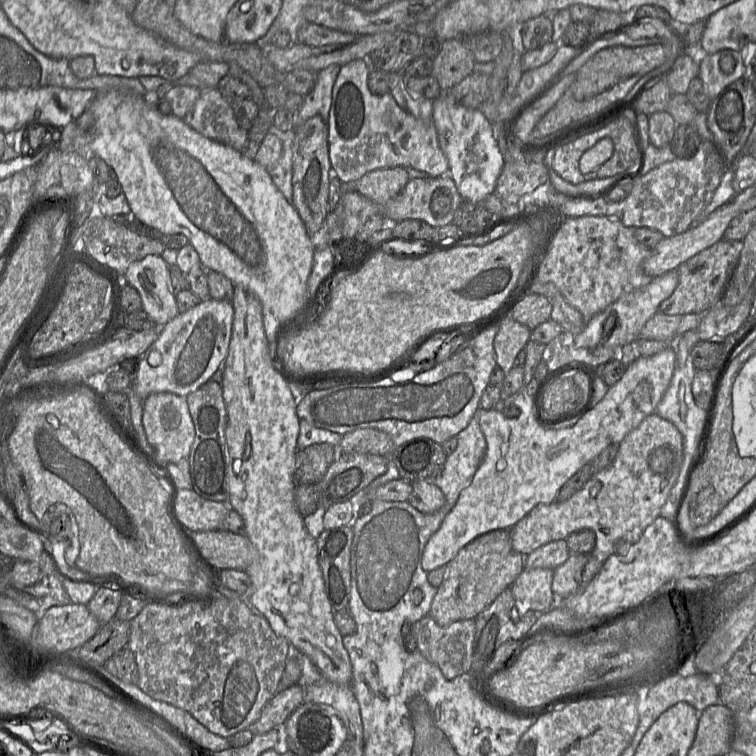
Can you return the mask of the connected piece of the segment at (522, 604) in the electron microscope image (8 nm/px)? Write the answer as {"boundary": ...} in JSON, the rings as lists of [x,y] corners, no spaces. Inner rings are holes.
{"boundary":[[[523,568],[509,587],[521,613],[549,611],[557,604],[552,591],[553,570],[549,568]]]}

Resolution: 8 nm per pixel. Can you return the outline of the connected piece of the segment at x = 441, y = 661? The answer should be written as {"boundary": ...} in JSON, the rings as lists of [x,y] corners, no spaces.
{"boundary":[[[427,615],[412,626],[420,653],[431,663],[437,665],[445,678],[451,680],[470,673],[473,661],[473,644],[476,633],[475,619],[459,620],[441,627]]]}

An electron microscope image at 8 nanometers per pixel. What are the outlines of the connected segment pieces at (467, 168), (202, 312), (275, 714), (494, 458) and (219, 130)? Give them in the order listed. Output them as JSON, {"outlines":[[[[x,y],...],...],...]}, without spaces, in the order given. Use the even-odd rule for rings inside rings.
{"outlines":[[[[444,91],[433,100],[431,120],[440,147],[448,159],[449,175],[461,198],[472,203],[482,202],[494,191],[496,179],[504,165],[504,156],[493,136],[490,122],[479,108],[468,108]]],[[[210,298],[161,327],[156,341],[139,357],[136,394],[142,400],[150,394],[162,392],[186,397],[208,382],[227,357],[233,314],[231,302]],[[153,351],[162,356],[162,363],[157,367],[149,364],[149,355]]],[[[293,685],[276,695],[263,707],[257,721],[248,727],[255,734],[269,732],[275,727],[284,725],[289,716],[304,702],[304,688]]],[[[669,346],[655,355],[640,356],[626,367],[621,379],[609,388],[601,401],[588,408],[574,425],[564,428],[544,426],[536,414],[533,395],[524,393],[522,389],[504,399],[504,403],[514,403],[518,408],[518,415],[515,417],[507,417],[494,408],[489,410],[478,408],[474,416],[486,441],[484,458],[469,486],[461,491],[456,504],[425,545],[421,560],[422,568],[428,573],[446,566],[461,548],[478,536],[493,530],[511,529],[535,506],[555,501],[560,489],[586,462],[595,458],[610,444],[619,444],[645,417],[655,413],[671,382],[674,369],[675,353]]],[[[201,88],[200,96],[183,121],[201,135],[243,151],[248,143],[248,132],[241,128],[234,116],[230,101],[217,88]]]]}

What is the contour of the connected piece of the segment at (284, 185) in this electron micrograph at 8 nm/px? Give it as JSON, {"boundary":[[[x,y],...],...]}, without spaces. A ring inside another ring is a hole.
{"boundary":[[[294,129],[277,132],[283,143],[283,149],[278,162],[272,169],[269,169],[273,183],[278,190],[285,196],[288,202],[293,200],[292,187],[292,159],[293,159],[293,142],[295,137]]]}

